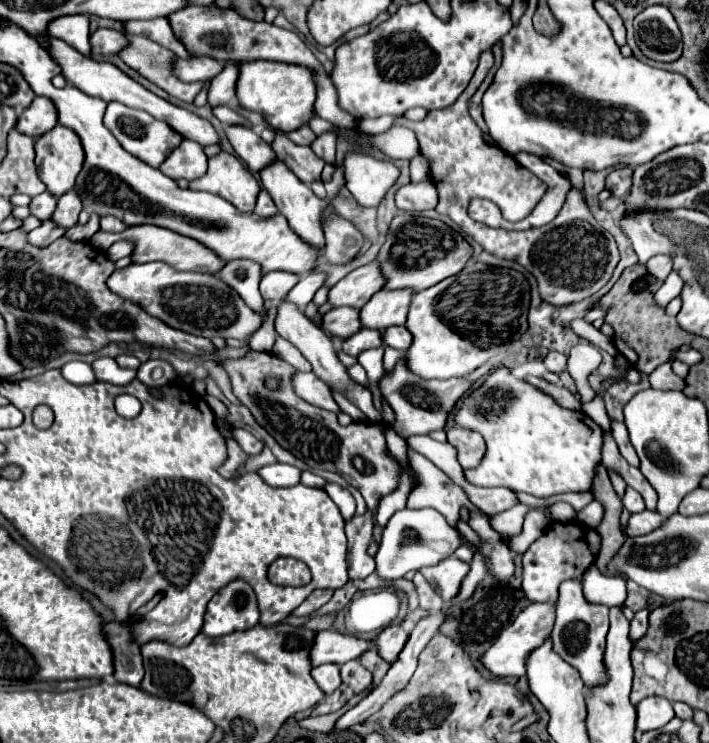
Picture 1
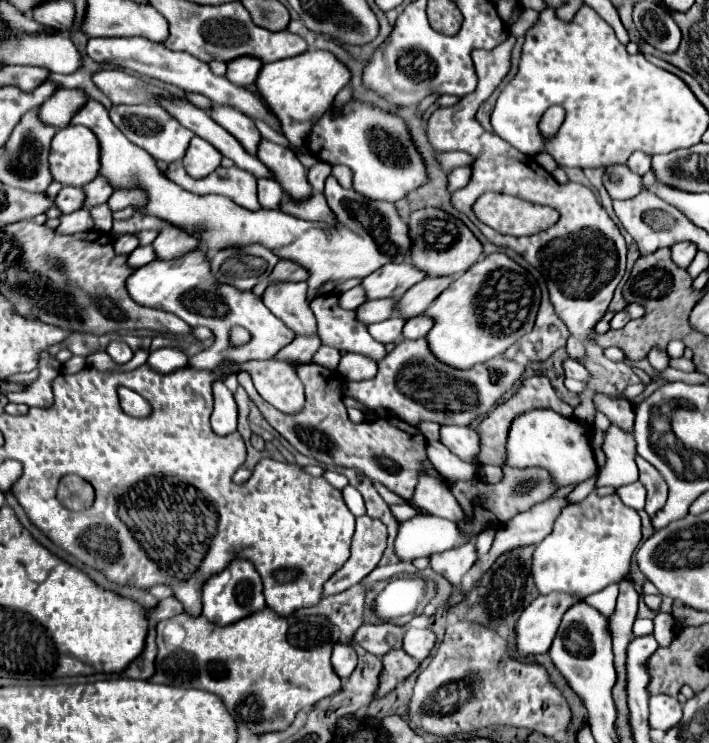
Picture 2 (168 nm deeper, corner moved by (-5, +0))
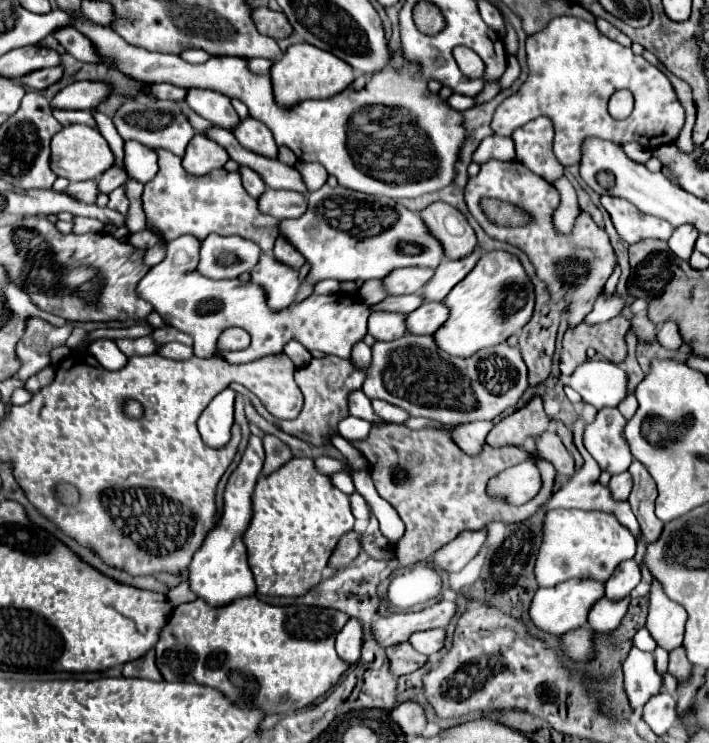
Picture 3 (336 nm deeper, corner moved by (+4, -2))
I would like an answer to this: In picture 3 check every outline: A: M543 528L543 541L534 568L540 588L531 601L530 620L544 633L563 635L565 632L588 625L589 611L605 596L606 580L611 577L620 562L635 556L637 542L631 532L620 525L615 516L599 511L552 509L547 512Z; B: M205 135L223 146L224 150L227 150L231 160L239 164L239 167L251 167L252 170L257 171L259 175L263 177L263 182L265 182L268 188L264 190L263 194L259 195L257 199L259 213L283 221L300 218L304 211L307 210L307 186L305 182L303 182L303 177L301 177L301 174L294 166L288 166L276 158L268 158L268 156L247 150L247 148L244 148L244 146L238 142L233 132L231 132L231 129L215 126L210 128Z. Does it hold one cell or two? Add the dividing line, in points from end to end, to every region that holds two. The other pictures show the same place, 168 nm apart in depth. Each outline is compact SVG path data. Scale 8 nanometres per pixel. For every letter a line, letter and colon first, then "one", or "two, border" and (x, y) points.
A: two, border (605, 582), (598, 578), (571, 577), (552, 586), (540, 587)
B: two, border (268, 188), (294, 190), (306, 196)

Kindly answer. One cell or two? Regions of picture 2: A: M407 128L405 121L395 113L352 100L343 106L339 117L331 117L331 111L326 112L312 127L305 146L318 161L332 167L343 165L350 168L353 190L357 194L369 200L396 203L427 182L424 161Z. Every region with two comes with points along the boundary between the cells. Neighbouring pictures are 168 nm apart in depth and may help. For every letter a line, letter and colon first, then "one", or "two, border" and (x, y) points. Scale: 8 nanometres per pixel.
A: one

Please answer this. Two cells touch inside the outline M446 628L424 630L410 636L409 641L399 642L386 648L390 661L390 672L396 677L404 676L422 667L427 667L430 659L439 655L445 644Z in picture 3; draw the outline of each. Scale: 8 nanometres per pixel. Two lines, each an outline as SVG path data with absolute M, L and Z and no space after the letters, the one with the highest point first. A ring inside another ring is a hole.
M433 628L432 630L424 630L410 636L409 641L421 654L425 654L429 659L439 655L445 644L446 628Z
M410 641L387 647L386 653L390 661L390 672L396 674L397 678L427 667L428 663L425 662L430 662L430 659L413 647Z

